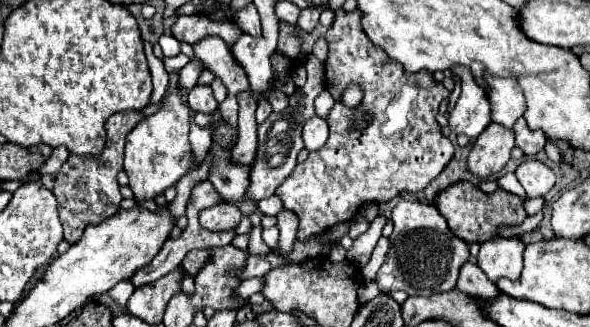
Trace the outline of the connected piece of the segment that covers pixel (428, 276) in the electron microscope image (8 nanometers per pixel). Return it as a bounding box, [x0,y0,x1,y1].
[376,201,468,295]

